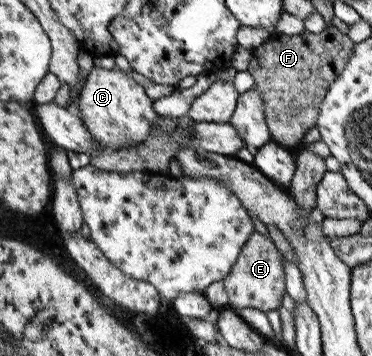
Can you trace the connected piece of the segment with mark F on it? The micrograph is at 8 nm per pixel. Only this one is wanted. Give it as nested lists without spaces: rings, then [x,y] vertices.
[[[329,23],[318,34],[306,29],[294,36],[274,32],[268,41],[252,49],[247,71],[263,96],[265,123],[274,142],[294,149],[304,141],[306,133],[316,126],[324,95],[344,70],[354,45],[346,33]]]

